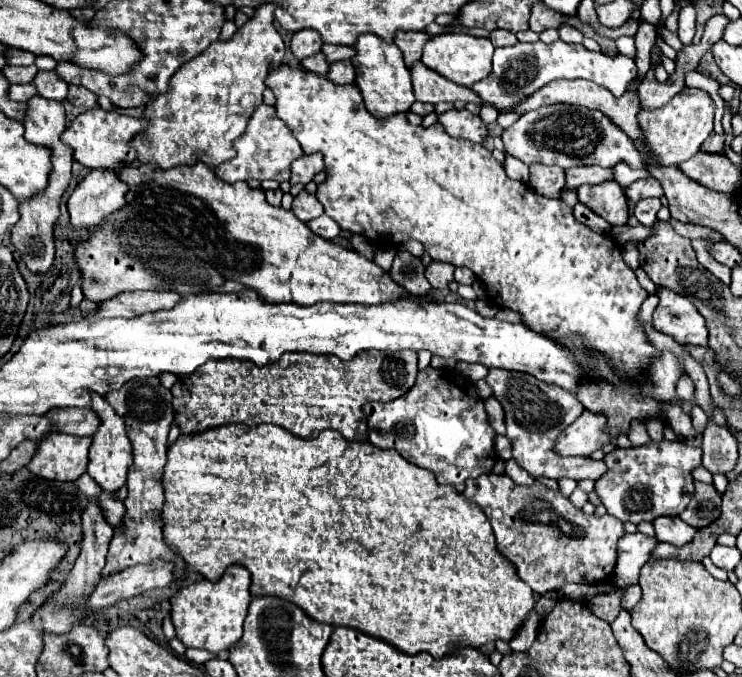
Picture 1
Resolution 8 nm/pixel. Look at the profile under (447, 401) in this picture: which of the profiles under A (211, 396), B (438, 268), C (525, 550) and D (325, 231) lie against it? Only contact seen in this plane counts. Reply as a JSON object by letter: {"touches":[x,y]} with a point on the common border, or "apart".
{"A":{"touches":[383,400]},"B":"apart","C":{"touches":[474,477]},"D":"apart"}

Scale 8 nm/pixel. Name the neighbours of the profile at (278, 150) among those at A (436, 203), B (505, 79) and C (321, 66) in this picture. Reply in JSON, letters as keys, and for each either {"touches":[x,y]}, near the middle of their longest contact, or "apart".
{"A":{"touches":[289,128]},"B":"apart","C":"apart"}

